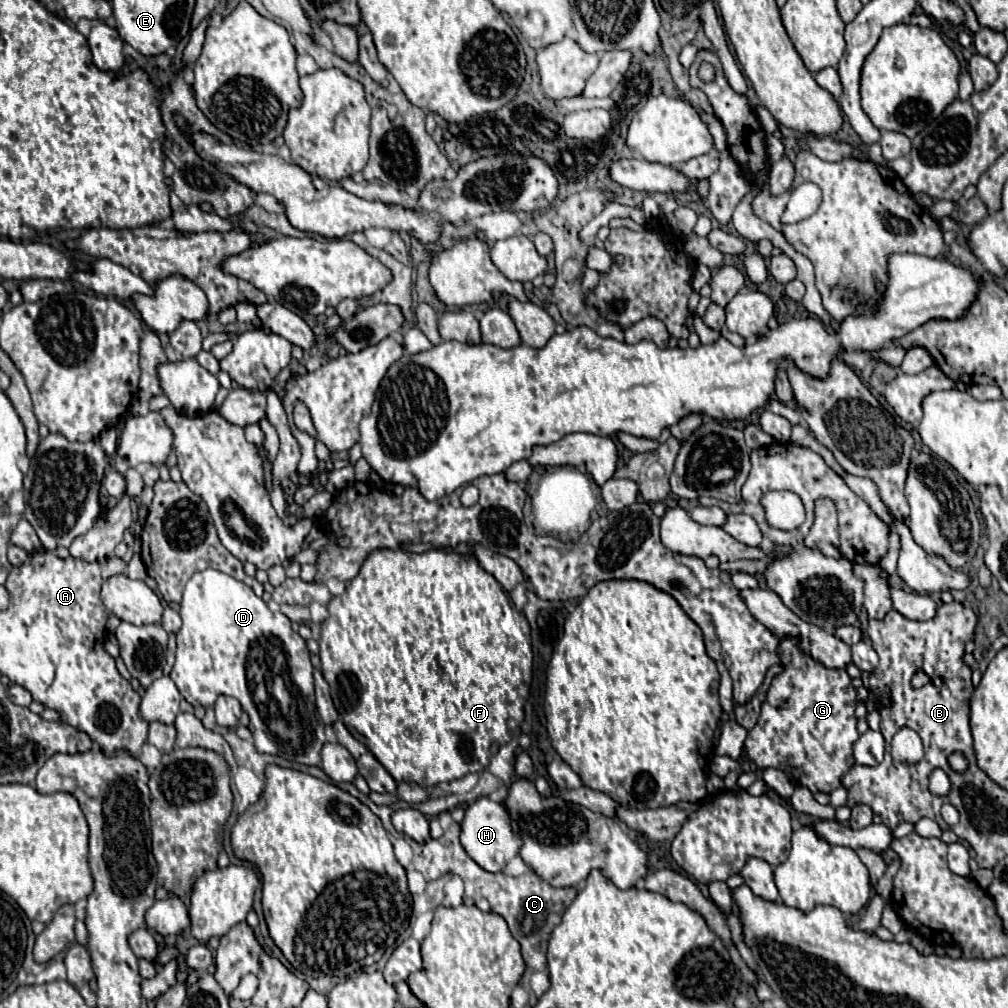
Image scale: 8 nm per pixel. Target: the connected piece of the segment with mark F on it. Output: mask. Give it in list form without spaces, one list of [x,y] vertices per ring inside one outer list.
[[[376,550],[362,564],[358,576],[348,584],[342,596],[334,596],[328,604],[330,616],[322,622],[320,638],[320,660],[324,680],[330,684],[330,694],[340,720],[352,732],[352,736],[366,744],[366,748],[376,756],[376,760],[392,774],[396,782],[414,782],[422,788],[436,786],[442,782],[458,780],[470,772],[484,772],[490,758],[498,748],[510,742],[512,732],[524,720],[524,702],[528,700],[528,684],[522,676],[522,660],[532,660],[530,648],[530,626],[526,616],[512,605],[506,590],[488,574],[474,556],[448,554],[442,550],[430,550],[424,554],[412,554],[404,550]]]

